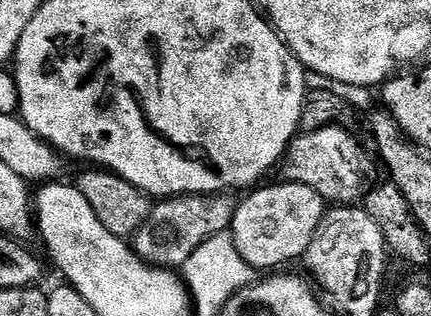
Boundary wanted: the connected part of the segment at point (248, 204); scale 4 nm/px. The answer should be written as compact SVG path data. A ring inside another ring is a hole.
M298 181L262 184L238 202L229 234L243 259L256 271L277 271L288 261L300 262L327 212L325 198Z

